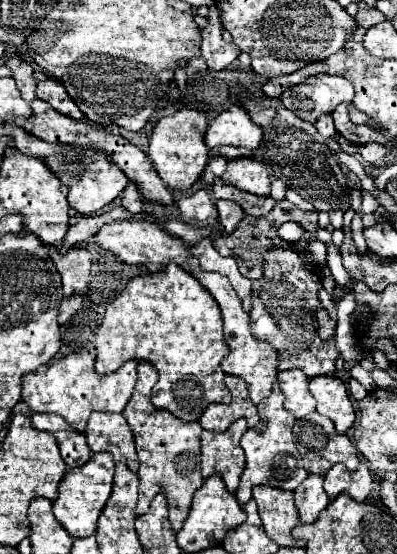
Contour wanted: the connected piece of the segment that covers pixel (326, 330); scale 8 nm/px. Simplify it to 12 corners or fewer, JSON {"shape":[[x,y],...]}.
{"shape":[[324,307],[318,309],[318,333],[322,339],[334,335],[336,323]]}

